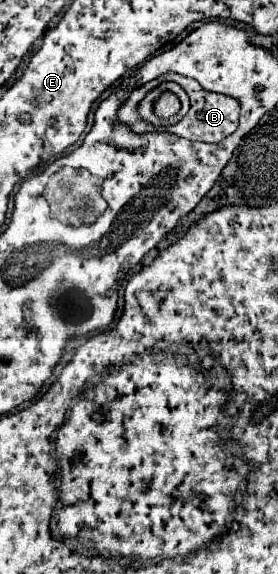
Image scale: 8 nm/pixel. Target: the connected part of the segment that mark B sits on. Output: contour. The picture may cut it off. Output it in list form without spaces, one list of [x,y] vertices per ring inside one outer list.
[[[168,74],[162,76],[160,82],[164,80],[172,80],[176,84],[180,84],[186,94],[190,96],[190,110],[188,114],[174,126],[168,126],[168,132],[186,138],[186,140],[194,140],[194,142],[220,142],[222,138],[226,138],[228,134],[232,134],[238,126],[238,114],[240,114],[240,104],[224,94],[214,94],[214,92],[206,92],[196,80],[186,78],[186,76],[178,76],[178,74]]]

